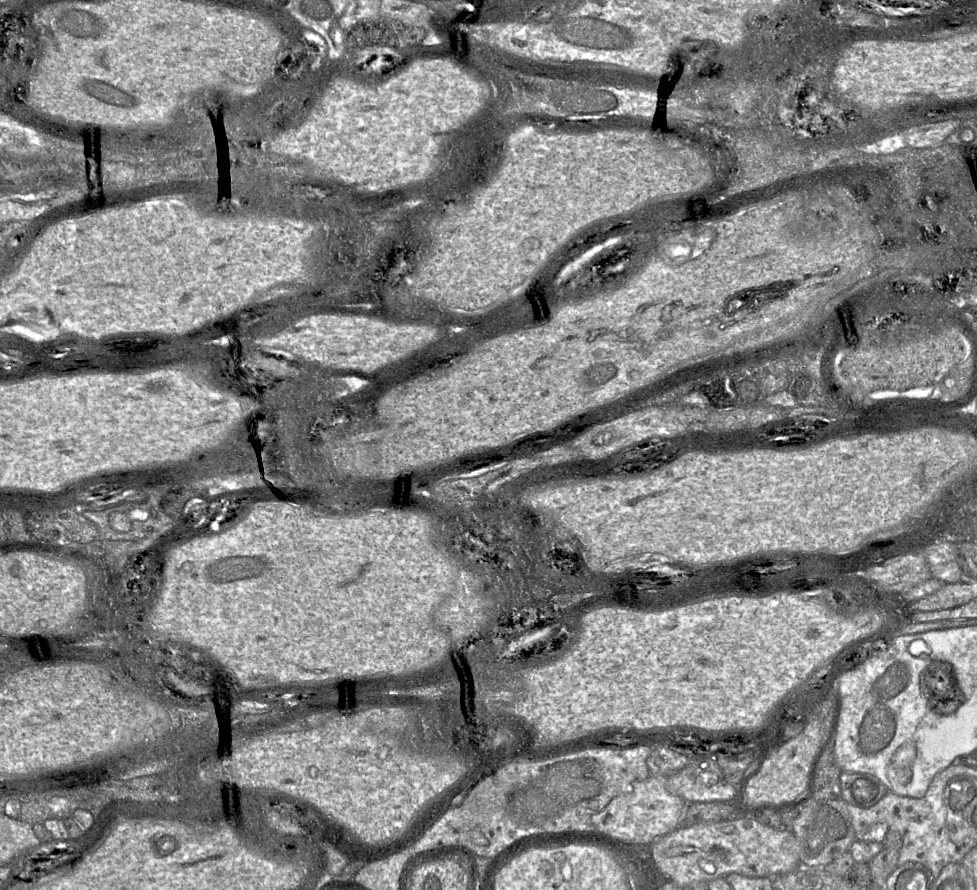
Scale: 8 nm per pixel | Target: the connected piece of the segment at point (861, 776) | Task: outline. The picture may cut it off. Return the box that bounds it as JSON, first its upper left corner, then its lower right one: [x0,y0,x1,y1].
[840,771,888,808]

